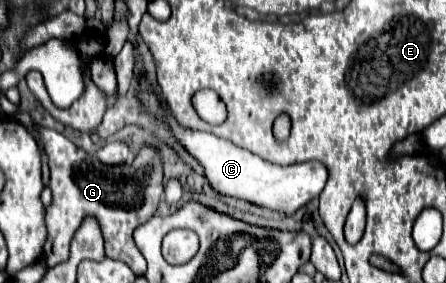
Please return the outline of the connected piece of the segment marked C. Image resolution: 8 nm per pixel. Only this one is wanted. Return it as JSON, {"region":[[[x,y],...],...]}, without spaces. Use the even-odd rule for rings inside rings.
{"region":[[[140,78],[140,90],[142,90],[142,102],[146,104],[146,108],[156,114],[156,116],[164,116],[164,120],[170,124],[174,136],[184,144],[184,148],[196,156],[200,160],[200,164],[206,170],[206,178],[208,182],[222,194],[234,196],[234,198],[244,198],[248,202],[278,210],[282,214],[294,214],[300,206],[304,206],[306,202],[310,202],[312,198],[316,198],[326,180],[328,180],[328,168],[322,162],[302,162],[302,164],[292,164],[292,166],[278,166],[272,162],[262,160],[260,156],[234,146],[230,140],[218,138],[210,132],[194,132],[194,130],[182,130],[174,118],[170,116],[168,108],[162,108],[156,100],[156,96],[152,94],[152,88],[148,84],[148,80]]]}

